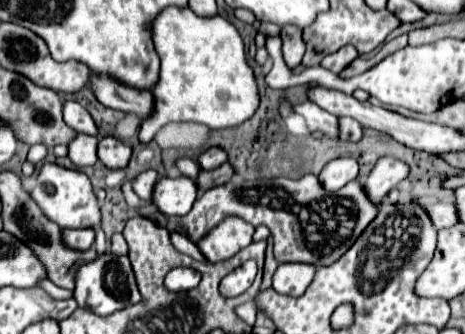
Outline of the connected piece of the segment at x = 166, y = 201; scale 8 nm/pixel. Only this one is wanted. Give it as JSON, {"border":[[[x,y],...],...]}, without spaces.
{"border":[[[186,175],[162,177],[156,183],[154,203],[164,215],[186,215],[198,199],[198,183]]]}

